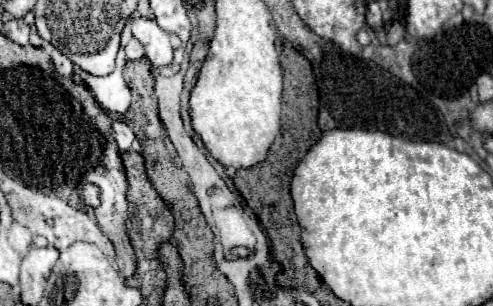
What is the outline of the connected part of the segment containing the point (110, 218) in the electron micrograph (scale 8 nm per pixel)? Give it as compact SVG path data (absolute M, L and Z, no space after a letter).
M104 149L104 157L100 161L96 169L92 169L90 173L86 173L84 177L86 181L94 183L100 187L100 205L96 207L96 221L98 221L98 227L100 231L112 241L114 245L114 251L116 251L116 263L120 267L120 273L124 277L132 277L134 271L136 271L136 255L134 255L134 249L128 241L128 235L126 235L126 189L128 189L128 183L126 183L126 173L124 173L124 165L122 165L122 159L120 159L120 153L118 149Z

